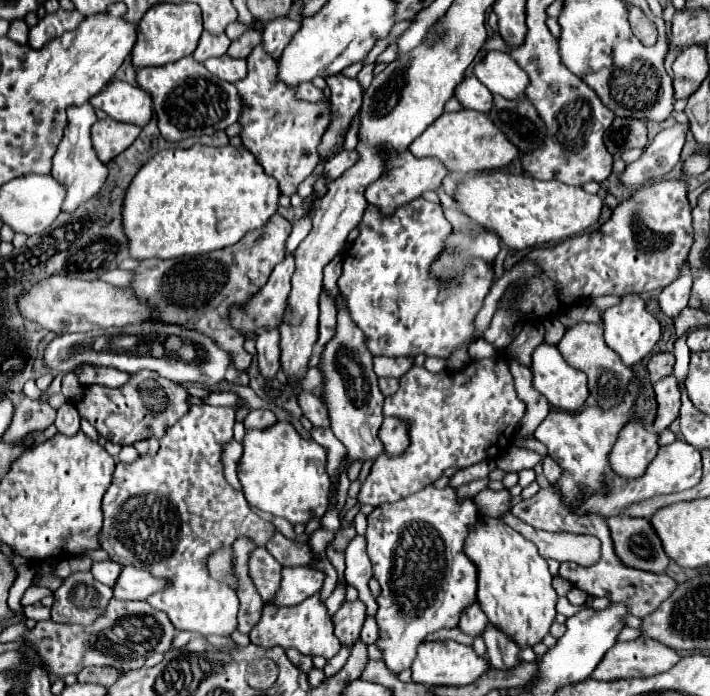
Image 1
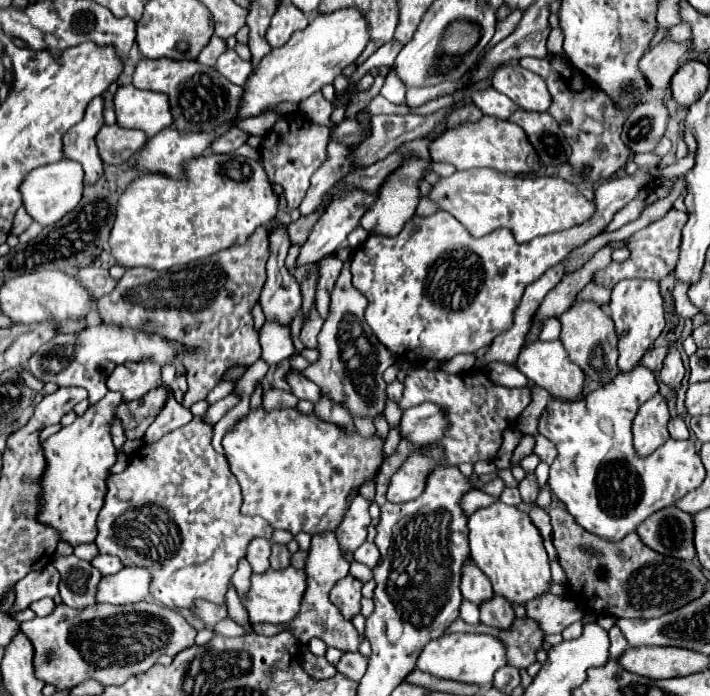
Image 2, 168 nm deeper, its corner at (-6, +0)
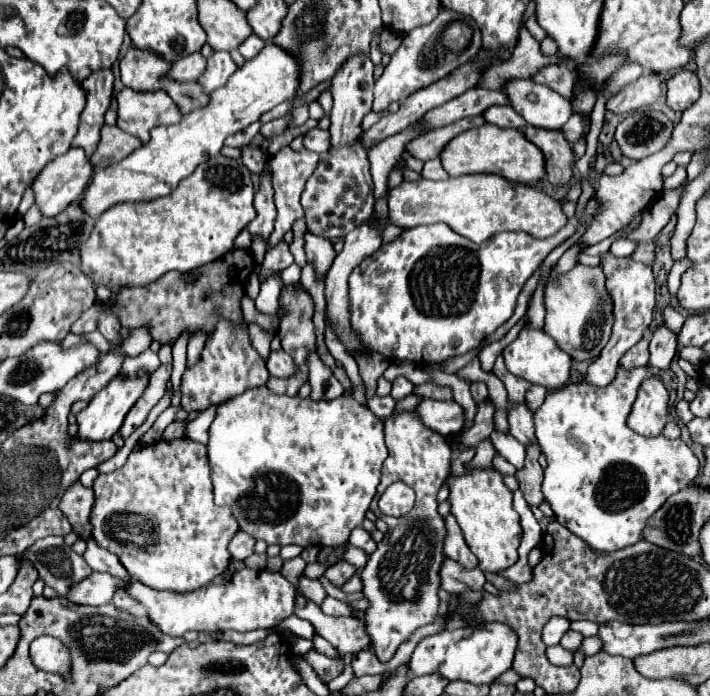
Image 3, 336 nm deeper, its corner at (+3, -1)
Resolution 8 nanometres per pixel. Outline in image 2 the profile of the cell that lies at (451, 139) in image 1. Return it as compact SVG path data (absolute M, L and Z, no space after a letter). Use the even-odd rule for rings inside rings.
M482 116L478 122L460 124L458 128L448 128L430 142L430 158L434 162L446 162L458 170L470 168L494 168L504 174L534 172L540 168L536 150L530 146L526 134L520 126L508 120L496 120L492 116Z

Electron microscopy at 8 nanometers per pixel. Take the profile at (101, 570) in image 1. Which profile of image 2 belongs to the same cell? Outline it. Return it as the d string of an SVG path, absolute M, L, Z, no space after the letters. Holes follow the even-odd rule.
M100 554L92 560L92 566L96 566L100 570L102 576L108 576L108 574L116 574L120 572L122 564L120 564L120 558L118 556L106 556L106 554Z

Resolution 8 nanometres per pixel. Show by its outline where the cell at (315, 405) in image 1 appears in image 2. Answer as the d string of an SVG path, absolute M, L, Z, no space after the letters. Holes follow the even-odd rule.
M298 372L288 374L288 376L286 376L286 382L290 384L292 394L294 394L298 400L308 400L308 402L312 402L312 404L316 404L316 402L320 400L320 388L318 388L314 382L310 382L310 380L306 380L304 376L300 376Z

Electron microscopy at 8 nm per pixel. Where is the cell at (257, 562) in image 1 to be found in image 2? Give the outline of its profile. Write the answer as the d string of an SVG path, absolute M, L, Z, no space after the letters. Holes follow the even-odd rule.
M254 538L248 546L248 554L246 554L246 560L250 562L252 566L252 574L258 574L258 572L266 572L270 570L270 540L264 540L264 538Z

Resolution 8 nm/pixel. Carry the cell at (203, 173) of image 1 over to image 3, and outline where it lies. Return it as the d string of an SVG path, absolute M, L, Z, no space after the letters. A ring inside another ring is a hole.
M219 157L217 165L199 165L195 173L191 173L191 177L185 177L179 187L167 197L159 197L157 201L139 205L123 203L105 211L97 219L89 239L83 243L81 269L83 273L87 273L87 277L93 279L95 285L105 285L113 293L119 293L123 287L149 285L167 271L185 273L203 267L233 249L235 237L255 217L253 195L255 189L251 183L251 173L237 159Z

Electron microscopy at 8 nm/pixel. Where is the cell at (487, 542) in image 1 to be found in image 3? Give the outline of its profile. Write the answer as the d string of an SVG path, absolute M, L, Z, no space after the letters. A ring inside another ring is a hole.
M467 467L465 475L447 475L445 485L449 487L447 501L451 503L451 513L455 515L467 545L477 555L479 567L485 573L495 573L513 565L519 559L517 547L521 541L521 525L519 515L513 511L513 493L503 483L503 475L493 467Z

